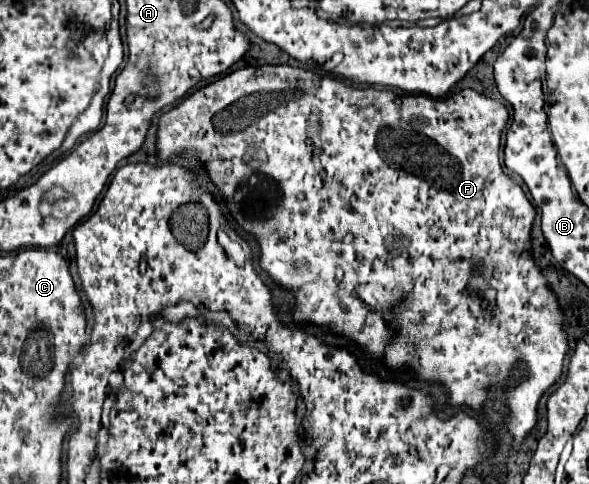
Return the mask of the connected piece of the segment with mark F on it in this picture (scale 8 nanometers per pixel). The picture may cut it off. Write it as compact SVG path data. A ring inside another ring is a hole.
M289 64L262 65L258 68L238 68L224 78L210 82L198 90L194 90L186 100L182 100L172 110L164 112L158 122L158 154L162 160L168 160L172 154L188 154L204 162L210 180L222 190L226 198L226 206L230 216L250 234L256 236L260 244L260 266L272 276L274 282L290 288L296 296L294 318L298 322L314 322L322 328L330 326L334 332L344 334L356 340L372 358L382 358L392 370L414 370L422 380L436 380L444 384L452 394L452 404L480 408L486 392L492 384L504 382L508 378L510 368L516 360L524 360L528 364L528 376L518 386L508 390L508 408L510 418L506 422L510 434L514 436L514 444L520 444L526 434L536 424L536 406L540 396L560 378L564 354L568 350L566 334L562 332L562 310L556 300L482 300L474 292L470 292L470 282L474 282L474 270L480 270L482 276L488 276L490 288L496 290L496 298L556 298L554 292L546 286L546 278L540 274L538 266L532 260L530 246L530 228L536 216L534 206L522 192L520 184L508 176L500 166L500 134L508 124L510 112L508 108L490 96L484 96L472 88L464 88L452 92L442 98L428 98L424 94L396 94L388 88L378 90L374 86L352 86L340 78L324 78L312 74L308 70ZM316 122L318 136L322 140L320 166L314 164L312 138L308 134L310 124ZM484 318L490 320L484 324Z

